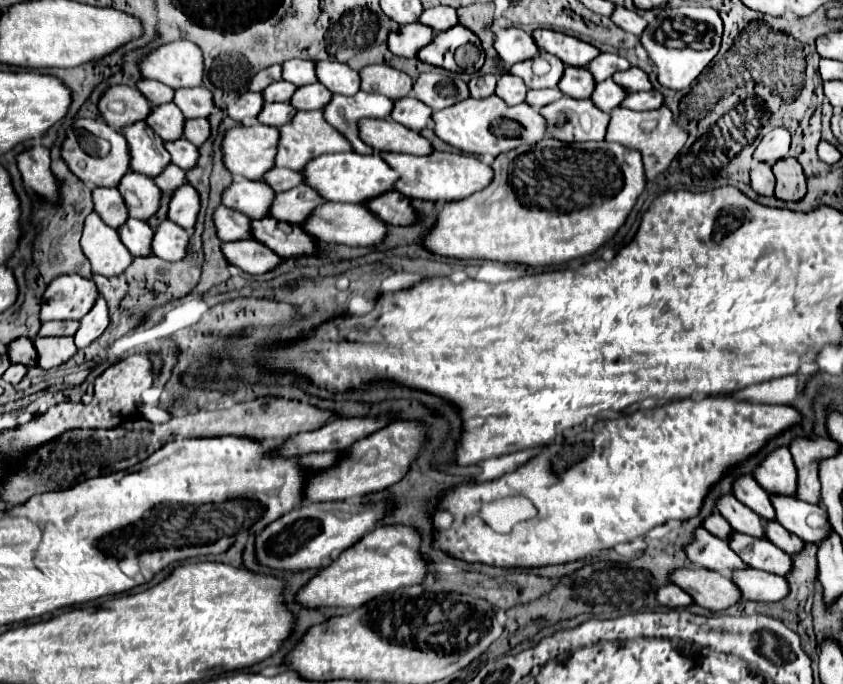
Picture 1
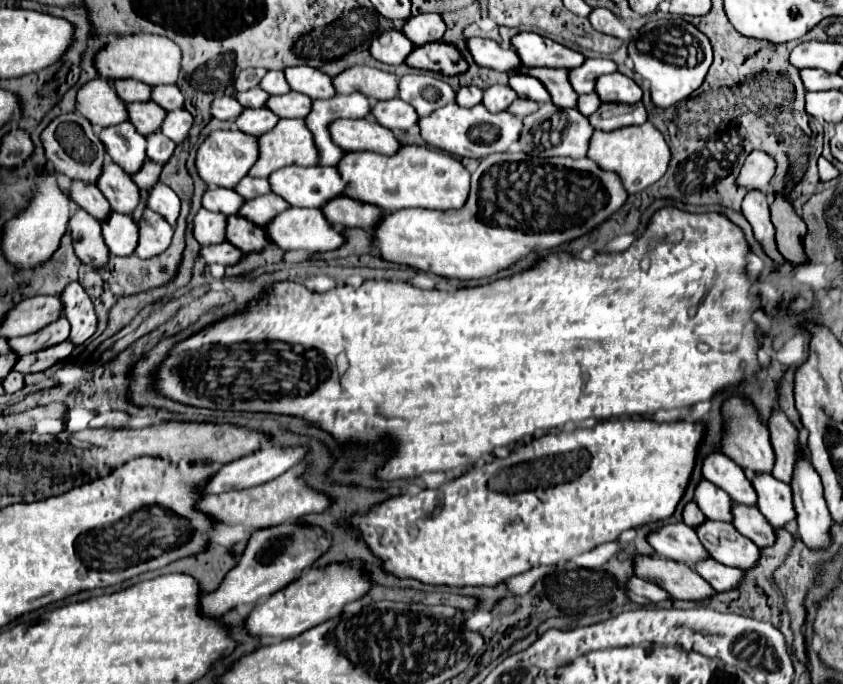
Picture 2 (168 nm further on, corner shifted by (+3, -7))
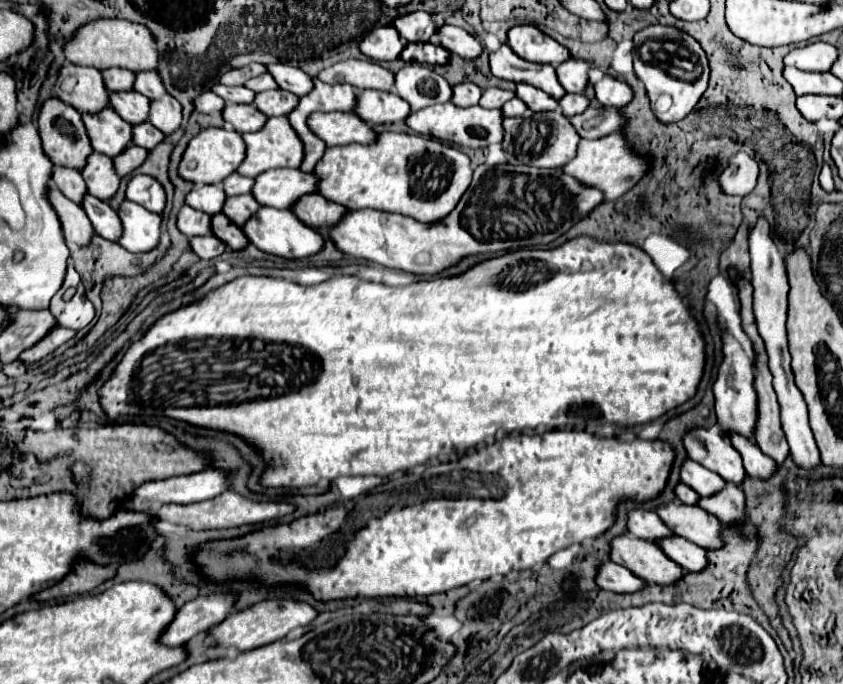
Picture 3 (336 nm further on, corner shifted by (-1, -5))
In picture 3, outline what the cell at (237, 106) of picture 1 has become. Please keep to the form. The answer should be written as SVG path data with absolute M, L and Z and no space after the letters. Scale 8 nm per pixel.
M202 92L194 98L194 110L204 112L204 114L212 114L212 112L222 112L224 108L224 100L220 100L220 96L216 96L214 92Z

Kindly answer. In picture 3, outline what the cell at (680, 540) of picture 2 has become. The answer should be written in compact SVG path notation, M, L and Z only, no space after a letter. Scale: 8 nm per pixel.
M634 508L628 512L626 532L636 538L644 538L644 540L656 540L660 536L672 534L668 526L664 526L664 522L658 518L656 512L648 512L642 508Z

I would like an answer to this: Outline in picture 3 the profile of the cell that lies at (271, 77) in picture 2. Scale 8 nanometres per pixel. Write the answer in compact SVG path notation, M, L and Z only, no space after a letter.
M260 74L256 78L250 78L246 84L244 84L248 90L252 90L254 94L258 92L264 92L264 90L272 90L272 88L278 88L278 84L272 80L272 76L268 74Z

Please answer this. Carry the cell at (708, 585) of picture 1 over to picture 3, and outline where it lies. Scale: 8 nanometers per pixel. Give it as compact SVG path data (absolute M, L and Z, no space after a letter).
M620 534L610 540L610 560L628 568L648 584L672 584L684 570L672 562L654 542Z

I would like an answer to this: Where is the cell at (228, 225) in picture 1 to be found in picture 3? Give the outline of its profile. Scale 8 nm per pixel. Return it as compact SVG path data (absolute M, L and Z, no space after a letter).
M182 206L180 212L178 212L176 226L188 238L192 238L192 236L208 236L208 234L212 234L210 228L208 228L208 220L210 220L208 214L196 212L194 208L188 208L188 206Z

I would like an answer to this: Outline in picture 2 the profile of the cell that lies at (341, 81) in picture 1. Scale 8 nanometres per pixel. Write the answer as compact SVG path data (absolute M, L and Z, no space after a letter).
M292 66L292 68L286 68L284 74L292 90L308 94L312 100L332 98L338 94L332 84L332 78L312 66Z

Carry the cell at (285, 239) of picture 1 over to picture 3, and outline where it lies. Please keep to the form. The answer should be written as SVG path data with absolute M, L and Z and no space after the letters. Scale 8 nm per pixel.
M222 214L212 216L210 222L212 234L218 236L226 246L230 246L232 250L242 250L244 246L248 246L248 242L244 240L244 232L240 232L240 226L232 224L228 218L224 218Z

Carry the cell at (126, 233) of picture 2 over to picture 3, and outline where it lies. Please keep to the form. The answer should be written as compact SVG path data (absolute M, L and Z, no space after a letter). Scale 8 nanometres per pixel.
M84 194L82 198L82 210L90 218L94 230L104 236L106 240L116 240L120 236L120 218L116 216L116 210L110 208L106 202L96 200L92 194Z

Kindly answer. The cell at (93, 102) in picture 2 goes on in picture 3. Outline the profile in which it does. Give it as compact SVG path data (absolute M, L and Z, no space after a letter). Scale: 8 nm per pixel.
M66 62L58 72L54 92L62 102L74 106L78 112L100 112L110 106L108 90L104 88L102 74L96 68Z

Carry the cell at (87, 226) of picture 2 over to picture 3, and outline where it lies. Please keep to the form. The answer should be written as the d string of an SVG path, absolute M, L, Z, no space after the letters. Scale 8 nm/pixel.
M52 180L48 182L48 202L52 204L54 212L58 214L58 220L62 224L62 232L64 232L66 240L70 240L78 246L88 244L88 240L92 238L92 232L94 232L88 216L76 202L68 200L56 188L56 184L52 184Z

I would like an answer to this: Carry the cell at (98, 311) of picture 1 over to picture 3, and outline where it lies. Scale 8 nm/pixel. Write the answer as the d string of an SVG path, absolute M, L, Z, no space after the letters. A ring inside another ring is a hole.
M68 262L66 280L60 292L56 292L56 296L50 302L50 312L58 324L64 324L64 328L72 328L72 330L84 328L94 318L94 306L86 298L84 284L78 272L74 270L72 262ZM68 292L72 294L72 298L66 296Z

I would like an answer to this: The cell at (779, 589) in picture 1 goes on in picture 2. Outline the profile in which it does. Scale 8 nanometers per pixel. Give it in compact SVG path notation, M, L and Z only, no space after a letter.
M708 560L702 562L700 566L696 566L696 572L704 576L706 582L710 582L718 592L724 590L736 590L742 582L744 582L744 570L740 568L732 568L732 566L724 566L716 560Z

